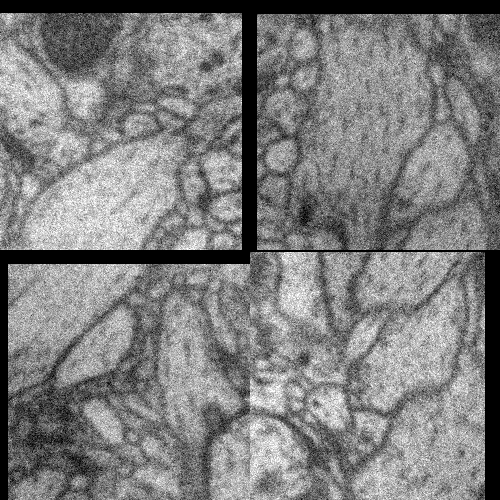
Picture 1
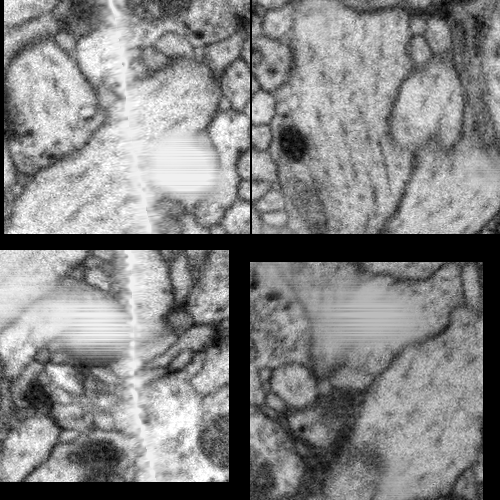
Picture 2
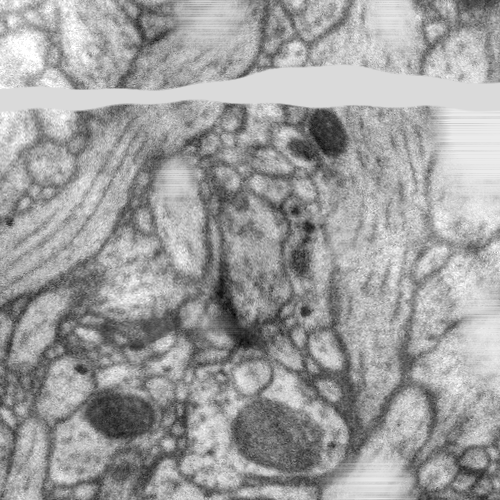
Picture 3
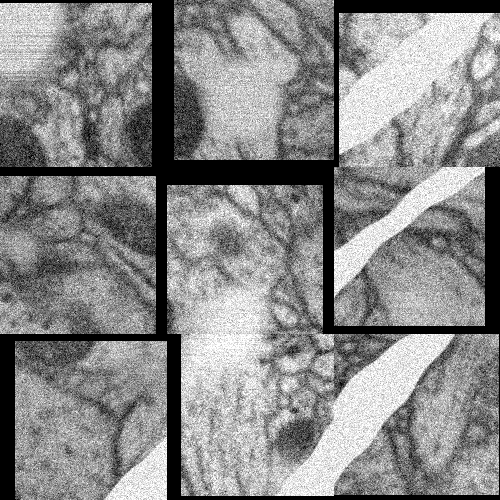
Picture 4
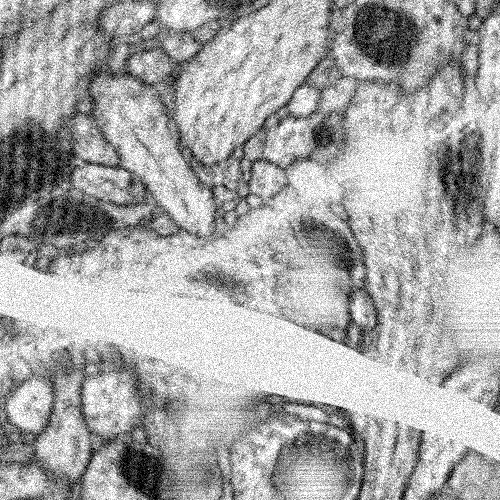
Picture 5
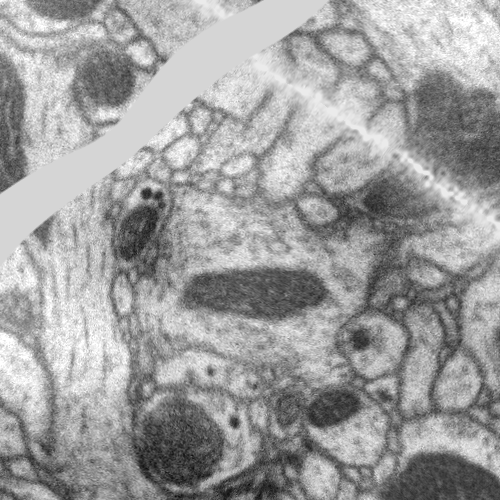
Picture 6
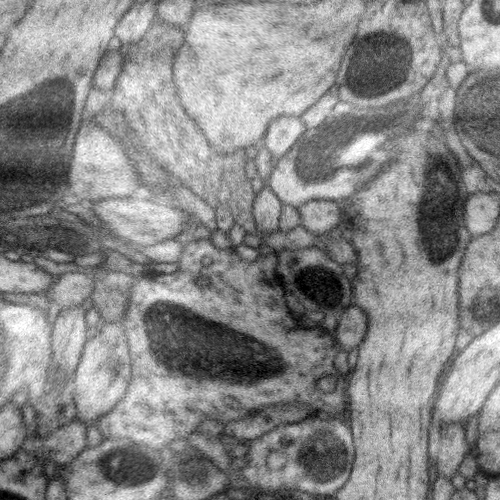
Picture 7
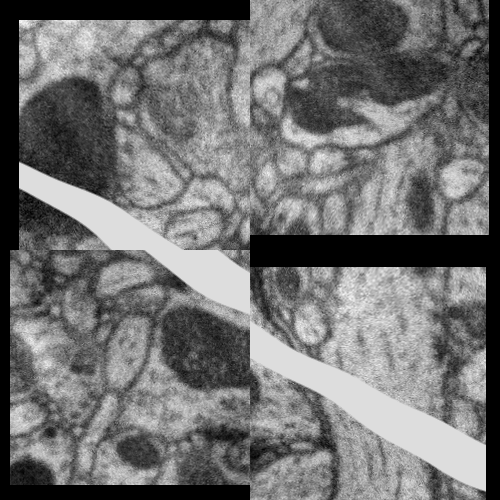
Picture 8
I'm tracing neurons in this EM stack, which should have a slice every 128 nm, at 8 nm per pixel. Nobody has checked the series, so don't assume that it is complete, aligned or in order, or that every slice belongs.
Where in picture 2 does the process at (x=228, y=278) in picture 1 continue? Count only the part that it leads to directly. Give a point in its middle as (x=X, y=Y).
(x=241, y=219)

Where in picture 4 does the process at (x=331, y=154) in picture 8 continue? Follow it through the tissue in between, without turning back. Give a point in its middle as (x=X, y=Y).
(x=296, y=354)

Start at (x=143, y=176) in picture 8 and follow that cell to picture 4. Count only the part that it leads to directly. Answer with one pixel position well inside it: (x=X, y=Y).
(x=53, y=185)

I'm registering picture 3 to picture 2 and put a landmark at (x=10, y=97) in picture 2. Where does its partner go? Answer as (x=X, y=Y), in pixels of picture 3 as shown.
(x=52, y=22)

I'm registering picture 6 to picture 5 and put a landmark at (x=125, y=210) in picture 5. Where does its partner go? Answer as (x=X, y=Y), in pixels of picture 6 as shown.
(x=355, y=192)

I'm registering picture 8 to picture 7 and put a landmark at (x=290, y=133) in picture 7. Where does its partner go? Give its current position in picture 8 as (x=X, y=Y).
(x=280, y=89)

